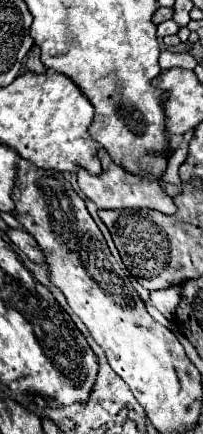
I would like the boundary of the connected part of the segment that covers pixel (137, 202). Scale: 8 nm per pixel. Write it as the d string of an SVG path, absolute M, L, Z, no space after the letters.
M103 148L99 150L99 158L101 158L101 164L103 164L101 174L91 174L87 170L77 172L77 184L79 184L81 192L89 200L93 200L97 204L97 208L101 208L101 210L115 210L115 208L140 210L141 208L149 208L159 210L163 214L173 214L175 212L173 200L165 194L165 190L157 182L151 182L151 180L139 178L135 174L129 174L127 170L117 166L113 162L113 158L107 154L107 150L103 150Z

